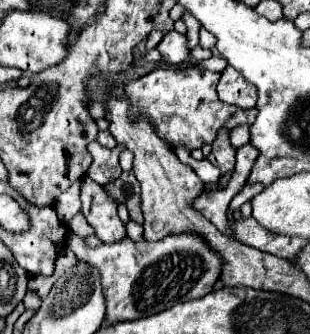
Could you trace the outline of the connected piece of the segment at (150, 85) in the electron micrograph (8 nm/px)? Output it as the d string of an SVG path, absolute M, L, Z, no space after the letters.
M154 69L148 75L132 81L126 85L126 97L128 97L128 113L138 113L138 117L150 121L156 129L156 133L172 147L186 147L188 151L200 149L204 143L212 143L218 129L232 129L240 123L254 123L256 119L256 109L242 109L236 105L228 105L222 103L216 95L216 85L220 81L220 73L216 71L208 71L208 69Z

